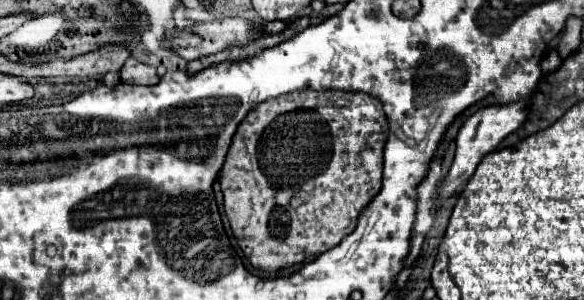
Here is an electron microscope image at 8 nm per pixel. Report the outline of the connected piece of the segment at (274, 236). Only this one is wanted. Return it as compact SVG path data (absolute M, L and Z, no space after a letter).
M298 90L292 94L284 94L280 98L270 98L270 100L262 102L260 106L256 106L254 110L250 110L232 138L232 146L230 146L230 150L226 154L226 162L222 166L220 184L222 184L222 194L224 194L224 210L226 210L226 216L230 220L232 234L234 234L238 246L242 248L242 252L246 254L246 258L254 264L254 268L274 274L278 270L290 268L292 264L308 260L310 254L318 256L324 250L334 248L346 234L350 234L356 228L356 218L362 212L362 208L380 190L382 150L384 150L386 136L388 136L388 120L386 120L386 114L382 110L382 104L376 98L362 94L362 92L352 94L352 92L342 92L342 90L324 90L324 92Z

